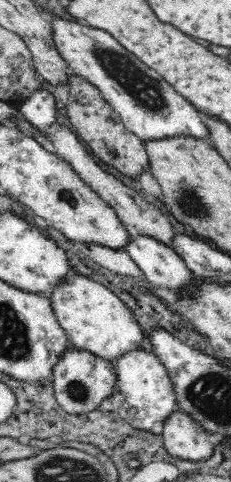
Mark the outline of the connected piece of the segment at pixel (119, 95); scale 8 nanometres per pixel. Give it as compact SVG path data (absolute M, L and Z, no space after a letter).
M54 16L48 20L56 49L61 58L67 61L68 71L94 84L128 131L134 132L143 142L192 136L211 144L202 113L193 103L182 97L157 71L124 48L110 33L76 19Z

